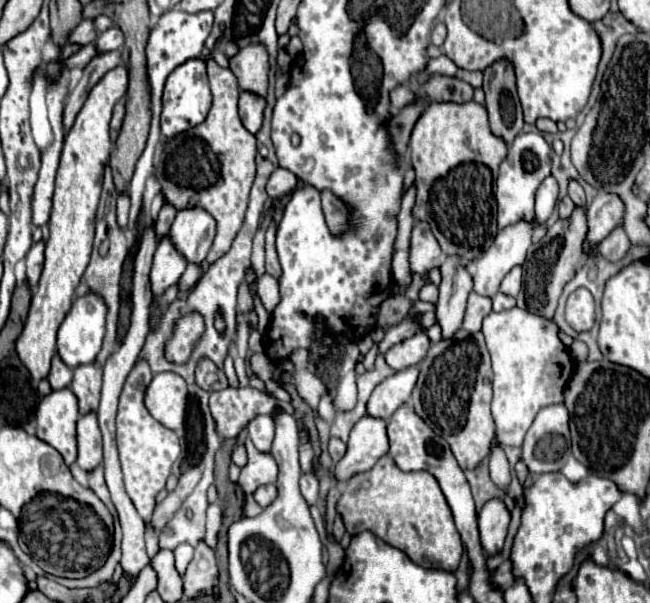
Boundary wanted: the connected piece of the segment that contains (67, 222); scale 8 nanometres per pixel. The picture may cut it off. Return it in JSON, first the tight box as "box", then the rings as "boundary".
{"box":[16,64,128,382],"boundary":[[[120,64],[112,68],[90,90],[84,106],[80,108],[72,124],[72,130],[68,130],[64,140],[64,150],[56,176],[54,206],[48,222],[48,238],[44,248],[46,254],[44,270],[40,276],[40,284],[36,286],[30,300],[28,320],[16,342],[16,352],[22,364],[30,370],[34,382],[40,382],[50,372],[50,360],[56,354],[56,330],[72,306],[74,290],[80,284],[80,278],[90,260],[96,208],[102,192],[102,176],[112,146],[108,126],[114,104],[126,94],[126,90],[128,90],[128,70],[124,70],[124,66]]]}

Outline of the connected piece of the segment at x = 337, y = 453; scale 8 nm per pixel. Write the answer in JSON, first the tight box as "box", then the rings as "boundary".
{"box":[328,438,346,462],"boundary":[[[330,438],[328,452],[330,452],[332,462],[338,462],[338,460],[344,456],[344,452],[346,452],[346,444],[344,444],[342,440],[338,440],[338,438]]]}

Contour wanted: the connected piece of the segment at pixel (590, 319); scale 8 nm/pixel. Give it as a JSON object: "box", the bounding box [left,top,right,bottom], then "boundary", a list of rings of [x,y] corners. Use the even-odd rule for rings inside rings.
{"box":[566,288,594,332],"boundary":[[[578,288],[568,296],[566,322],[576,332],[586,332],[594,326],[594,298],[586,288]]]}

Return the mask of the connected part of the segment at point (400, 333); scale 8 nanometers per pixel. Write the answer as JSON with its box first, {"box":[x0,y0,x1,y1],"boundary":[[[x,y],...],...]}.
{"box":[378,316,420,354],"boundary":[[[408,316],[406,320],[402,320],[400,324],[392,326],[392,328],[384,334],[382,342],[378,344],[378,352],[380,352],[380,354],[386,354],[388,348],[392,348],[394,344],[398,344],[398,342],[402,342],[402,340],[414,336],[416,332],[420,332],[420,328],[418,328],[418,324]]]}

